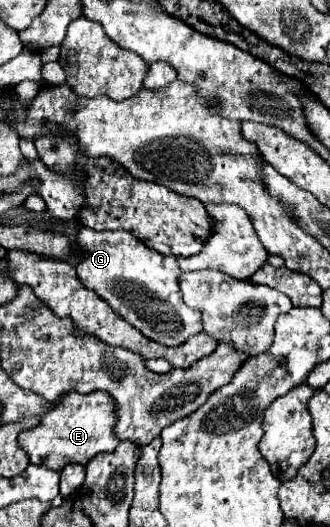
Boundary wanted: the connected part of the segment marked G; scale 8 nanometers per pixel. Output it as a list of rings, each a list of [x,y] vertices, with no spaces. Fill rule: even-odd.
[[[89,227],[77,231],[73,249],[79,251],[75,269],[85,287],[95,291],[121,319],[139,329],[145,337],[175,347],[185,343],[191,335],[201,333],[201,317],[197,311],[185,307],[181,299],[177,285],[181,269],[175,257],[149,251],[127,231],[93,231]]]

